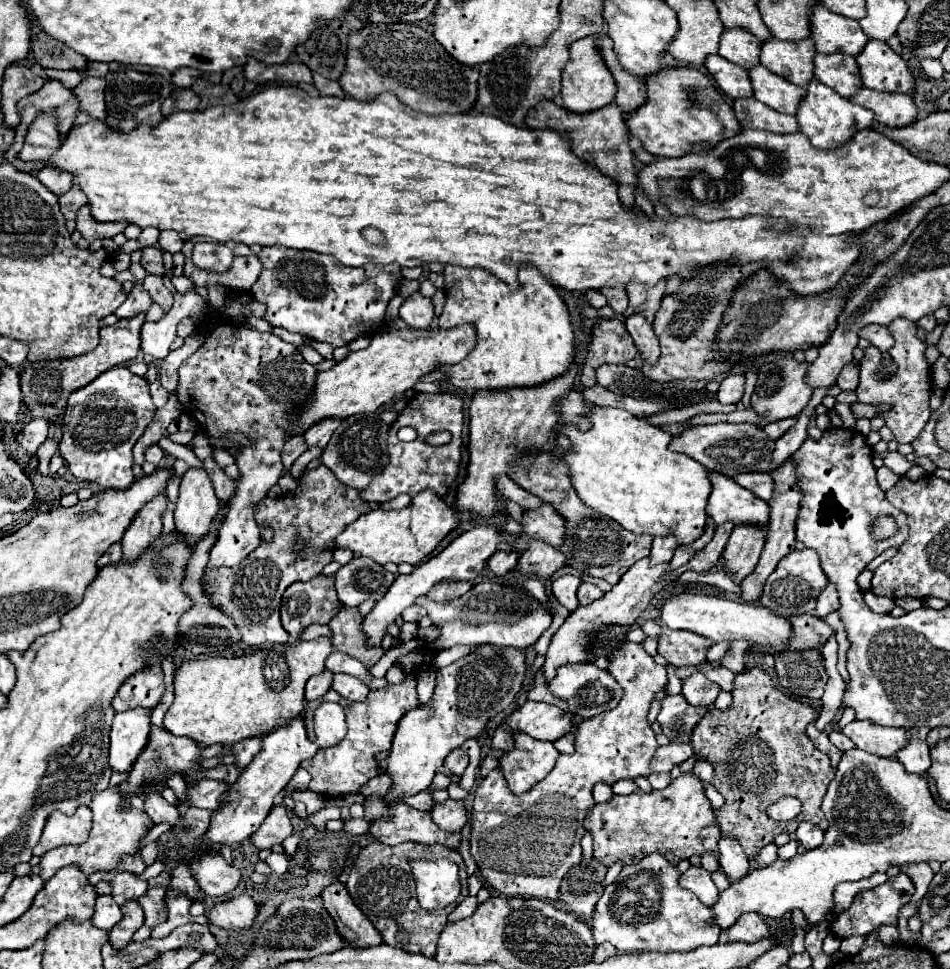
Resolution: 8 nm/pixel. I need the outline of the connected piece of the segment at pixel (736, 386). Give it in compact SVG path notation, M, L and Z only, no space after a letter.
M728 374L720 382L718 400L722 404L736 404L736 402L740 402L740 398L744 394L744 382L746 382L746 378L742 374Z

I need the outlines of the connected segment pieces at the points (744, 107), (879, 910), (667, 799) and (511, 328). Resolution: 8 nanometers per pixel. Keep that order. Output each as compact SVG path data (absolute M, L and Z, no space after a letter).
M756 98L734 100L734 112L742 128L760 128L760 130L770 130L780 134L798 132L798 122L794 116L776 112L770 106L758 102Z
M898 874L894 878L888 878L884 884L872 888L872 890L864 890L858 892L854 896L854 902L848 910L840 912L834 916L832 920L832 934L836 938L848 938L848 936L866 936L870 934L874 928L878 928L880 924L898 924L898 912L900 908L910 900L910 896L914 894L914 884L906 874Z
M694 772L678 776L664 790L642 792L638 788L628 796L614 796L608 802L594 804L584 820L584 828L594 836L594 856L606 866L616 860L628 864L652 852L660 852L670 862L680 862L682 858L704 854L706 850L718 852L720 838L714 810L704 794L702 780Z
M454 264L444 266L444 290L446 290L446 306L438 318L442 328L452 328L464 322L476 326L478 346L466 356L466 360L454 366L440 366L442 372L448 374L450 382L460 390L476 390L476 388L512 388L514 384L538 384L542 380L550 380L560 376L566 366L574 360L574 334L568 308L564 300L558 296L556 288L540 274L538 268L530 264L522 264L518 268L518 290L510 290L510 286L502 280L496 280L484 268L460 268Z

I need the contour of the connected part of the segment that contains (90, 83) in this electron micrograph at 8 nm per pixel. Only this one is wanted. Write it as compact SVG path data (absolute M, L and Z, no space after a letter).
M86 76L74 88L74 92L78 92L78 100L82 104L82 112L78 114L78 120L74 122L74 126L86 124L90 120L102 120L102 118L106 118L104 88L106 88L106 80L104 78L90 78L90 76Z

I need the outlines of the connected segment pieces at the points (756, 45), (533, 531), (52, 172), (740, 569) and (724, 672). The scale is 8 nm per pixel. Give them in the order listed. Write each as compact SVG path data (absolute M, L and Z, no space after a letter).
M726 28L720 36L718 54L746 70L750 70L760 62L758 52L760 52L760 40L744 28Z
M542 504L536 510L524 510L524 536L516 540L516 550L524 552L530 538L546 540L548 544L562 546L566 540L566 520L550 508L550 504Z
M44 166L42 172L36 174L36 178L38 178L52 194L56 194L58 198L60 198L62 194L66 194L66 192L72 188L70 176L66 176L66 172L58 172L58 168Z
M736 524L724 550L726 572L734 578L736 584L740 584L740 580L754 570L764 544L766 544L764 526Z
M702 664L702 666L698 666L698 668L700 668L700 672L702 672L706 678L716 680L724 692L732 692L732 690L734 690L734 672L730 672L728 668L724 668L724 666L712 668L710 664Z

